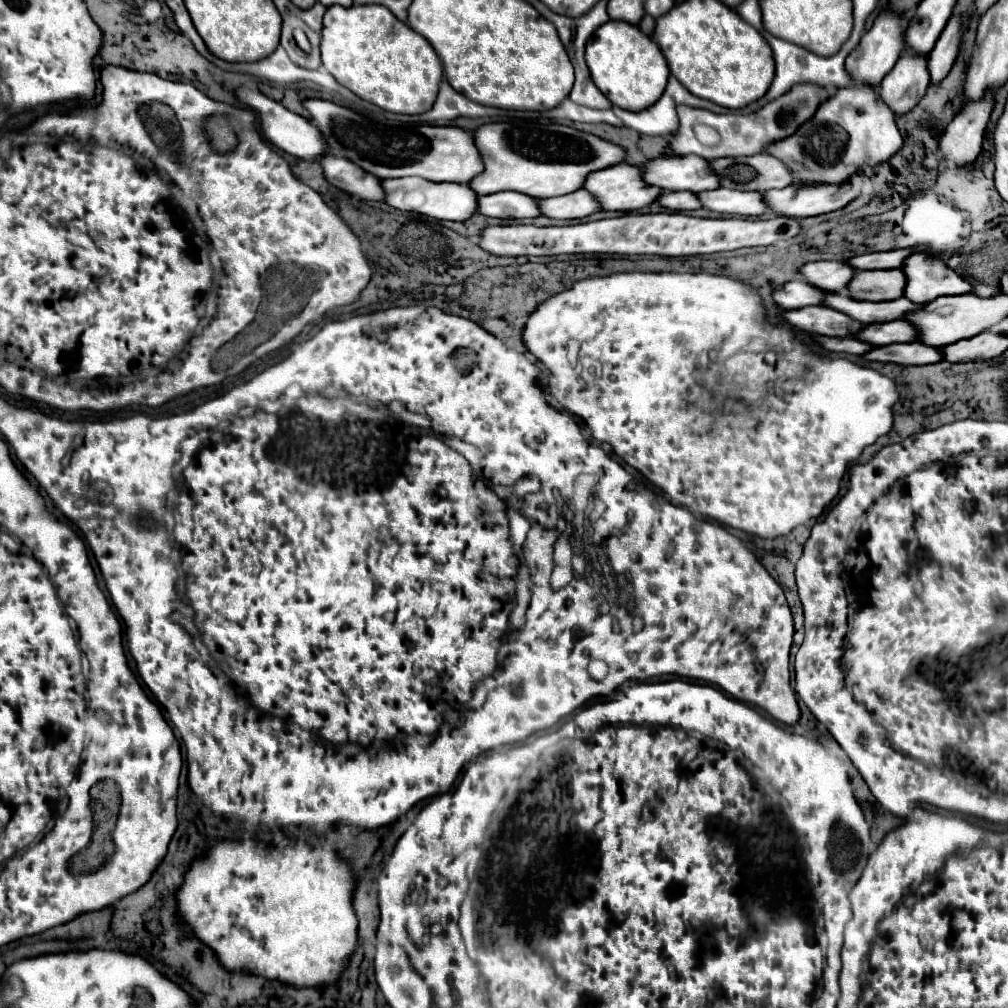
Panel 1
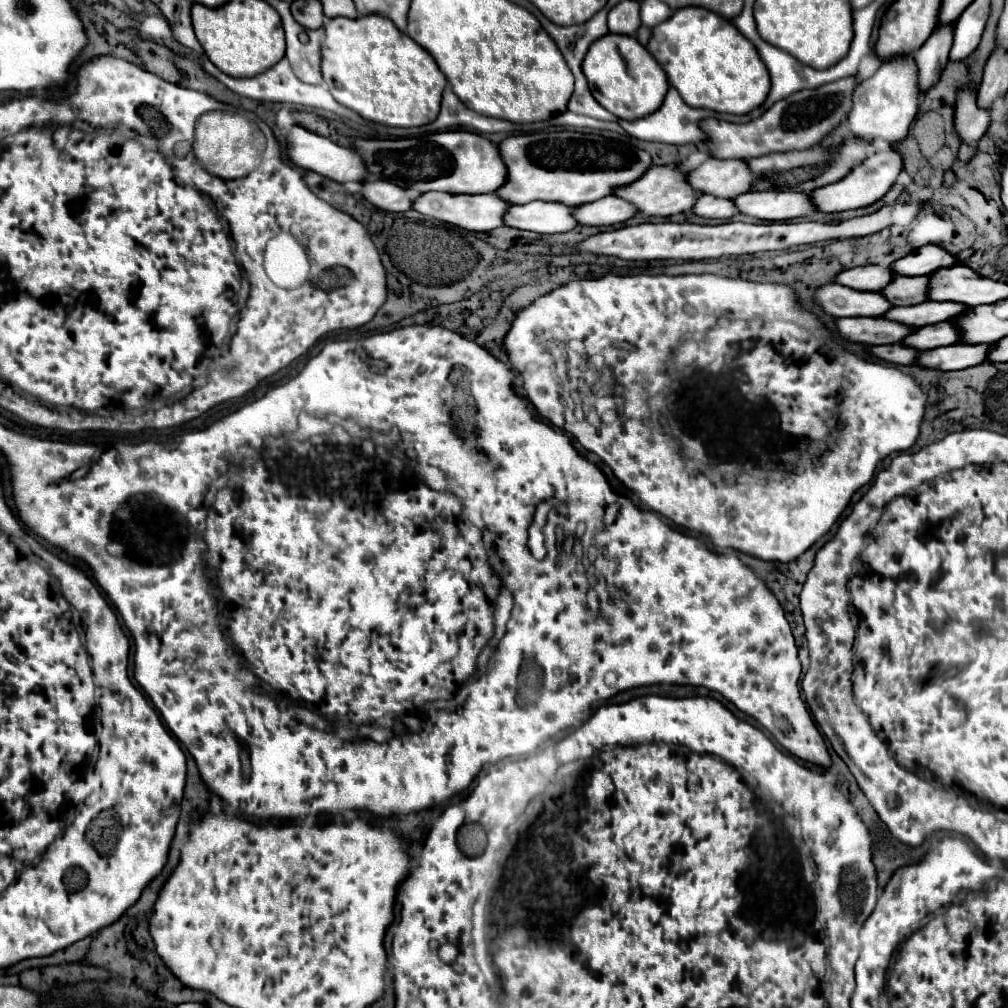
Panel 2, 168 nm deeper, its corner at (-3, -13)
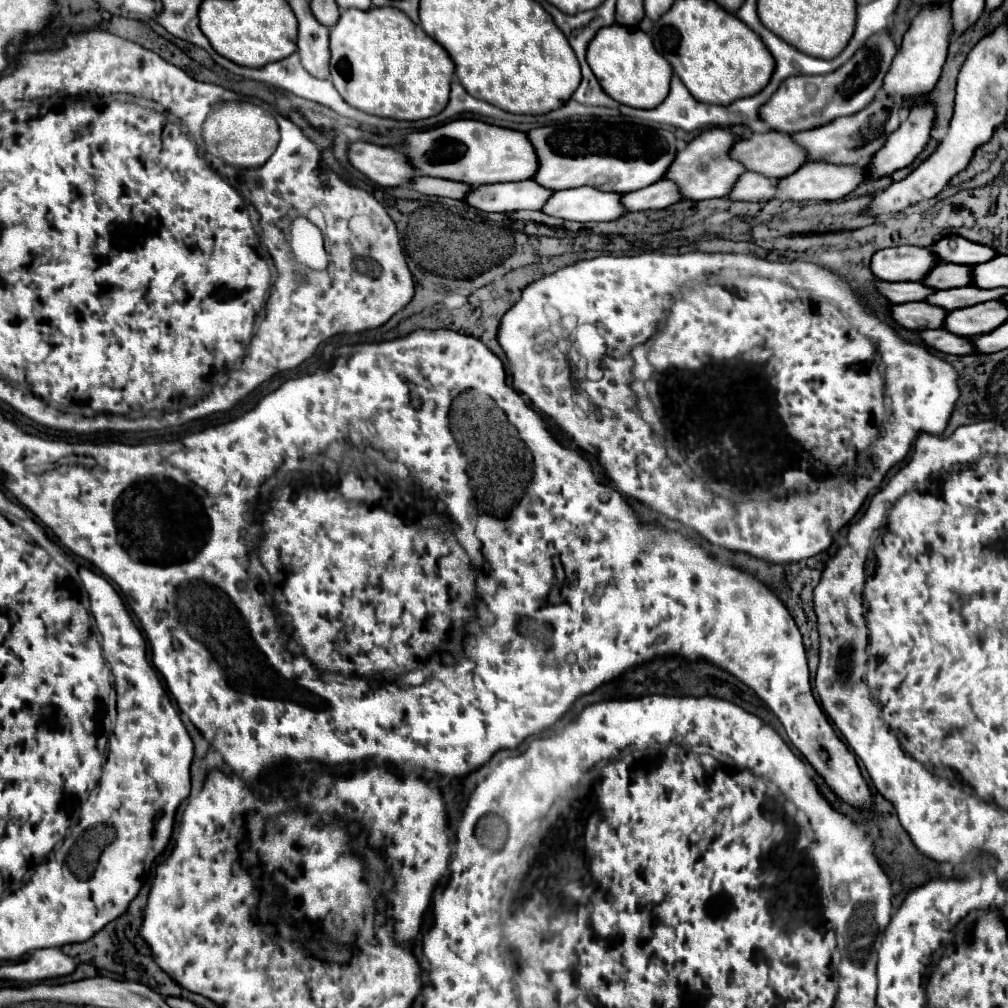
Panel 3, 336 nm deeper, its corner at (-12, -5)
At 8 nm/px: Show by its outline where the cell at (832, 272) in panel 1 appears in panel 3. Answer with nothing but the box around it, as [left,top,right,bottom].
[872,246,936,282]

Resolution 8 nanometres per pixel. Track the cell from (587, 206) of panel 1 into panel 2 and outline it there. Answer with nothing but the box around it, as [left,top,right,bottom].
[575,196,639,226]

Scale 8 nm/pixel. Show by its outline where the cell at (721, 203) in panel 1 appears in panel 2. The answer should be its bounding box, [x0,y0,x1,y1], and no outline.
[735,190,815,220]

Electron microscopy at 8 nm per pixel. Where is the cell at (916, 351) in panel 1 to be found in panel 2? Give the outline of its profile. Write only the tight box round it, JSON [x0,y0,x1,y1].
[917,344,991,370]

